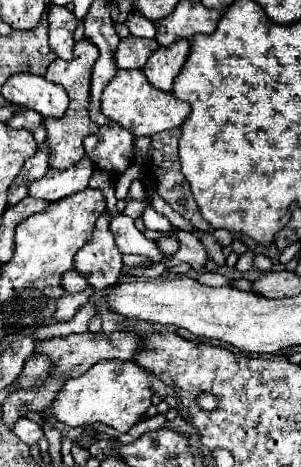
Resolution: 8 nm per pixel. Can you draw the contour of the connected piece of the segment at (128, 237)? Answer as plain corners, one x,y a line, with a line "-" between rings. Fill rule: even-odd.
115,215
111,219
111,231
115,235
115,243
121,253
133,253
133,255
143,255
151,261
161,261
163,251
157,241
147,239
135,225
133,219
127,215

